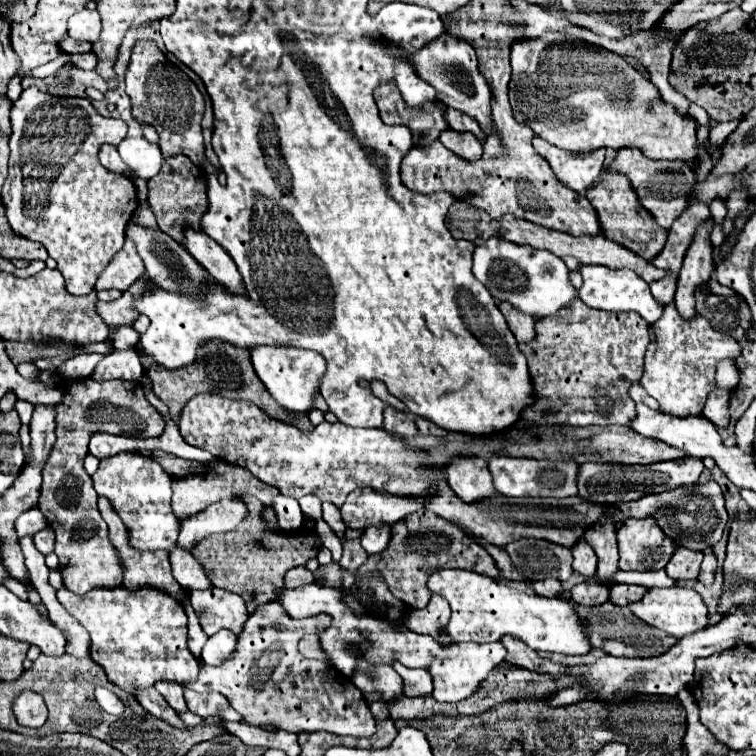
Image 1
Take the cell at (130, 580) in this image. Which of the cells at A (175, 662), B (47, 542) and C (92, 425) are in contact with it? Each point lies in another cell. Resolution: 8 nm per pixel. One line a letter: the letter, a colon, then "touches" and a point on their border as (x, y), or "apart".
A: touches (154, 588)
B: apart
C: touches (109, 540)

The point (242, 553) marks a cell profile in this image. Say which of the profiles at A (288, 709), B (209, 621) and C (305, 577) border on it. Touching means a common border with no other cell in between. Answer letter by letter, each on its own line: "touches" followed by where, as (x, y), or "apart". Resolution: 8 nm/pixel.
A: touches (262, 604)
B: touches (236, 594)
C: touches (288, 570)

